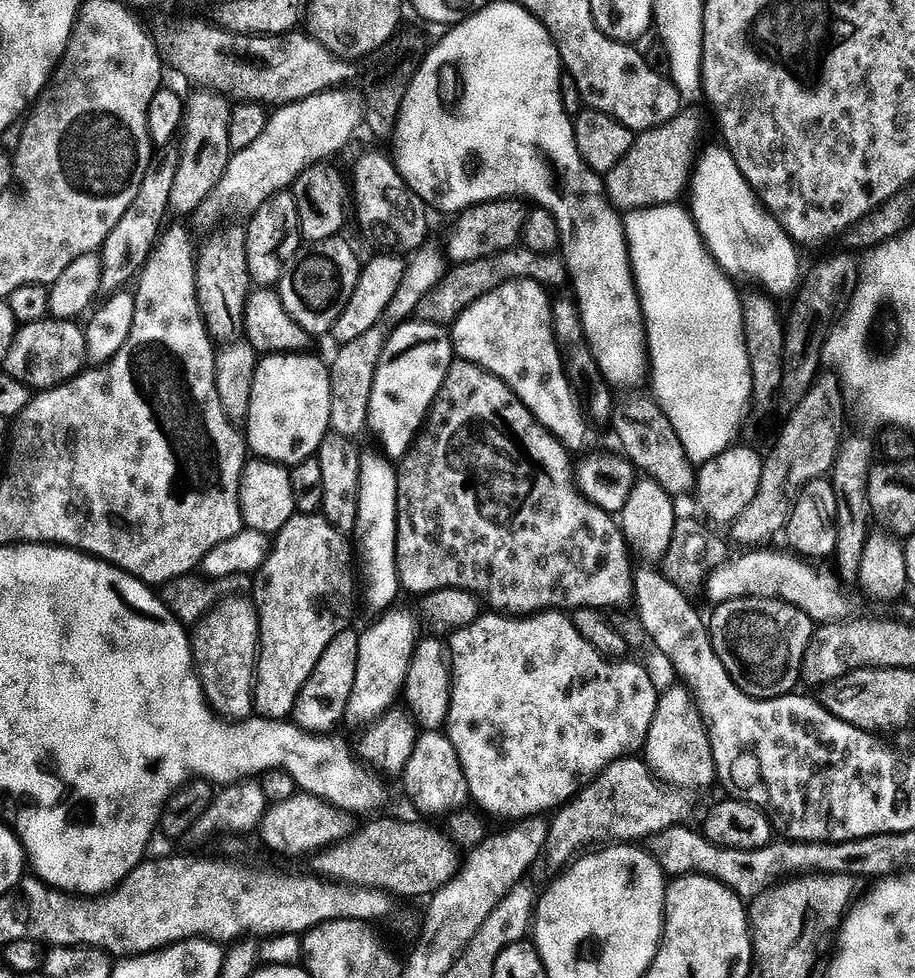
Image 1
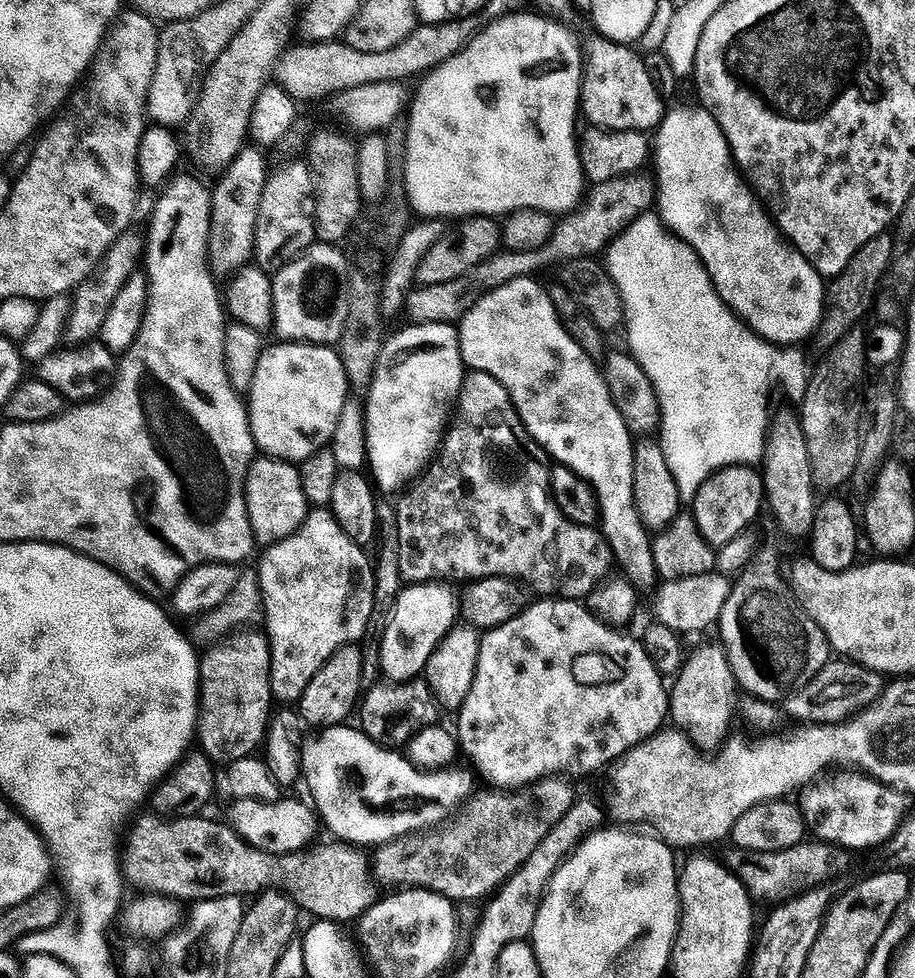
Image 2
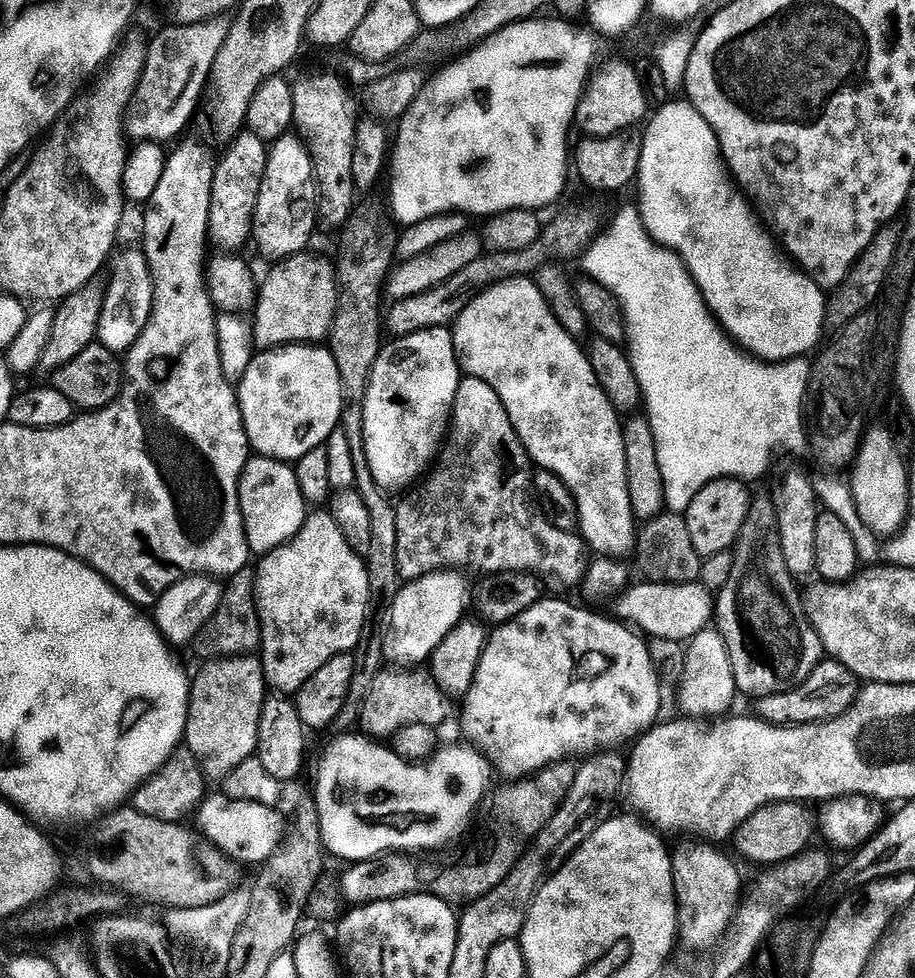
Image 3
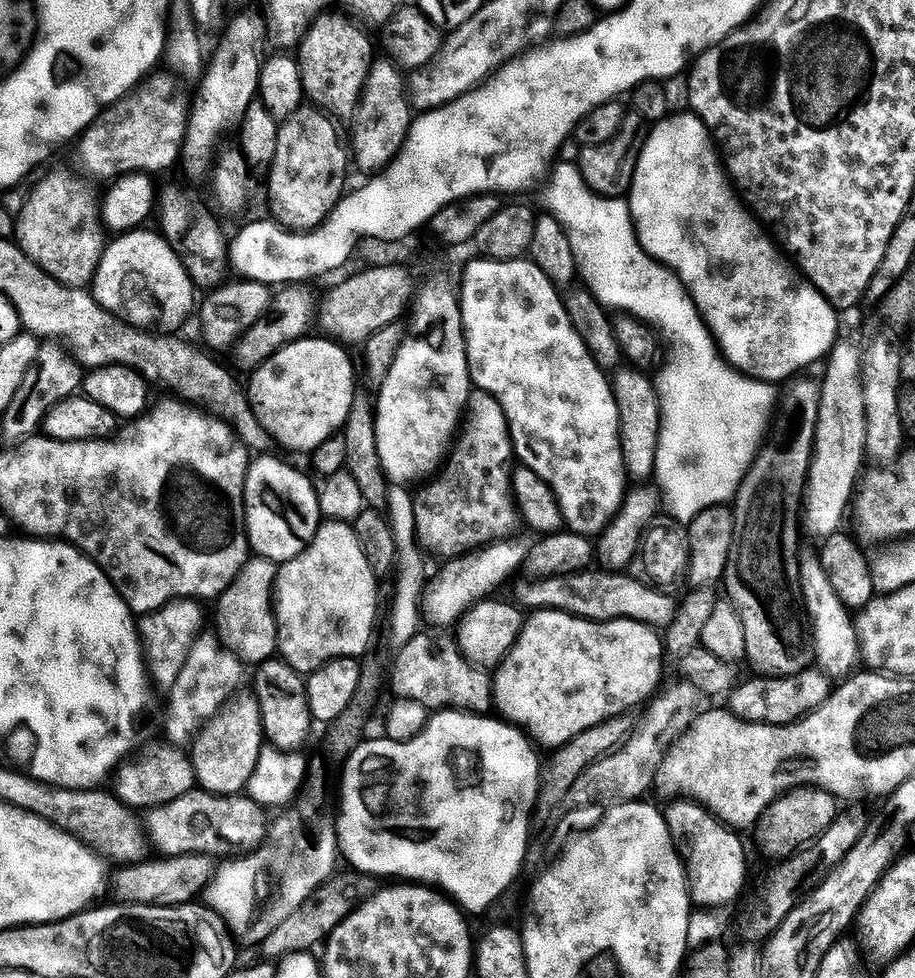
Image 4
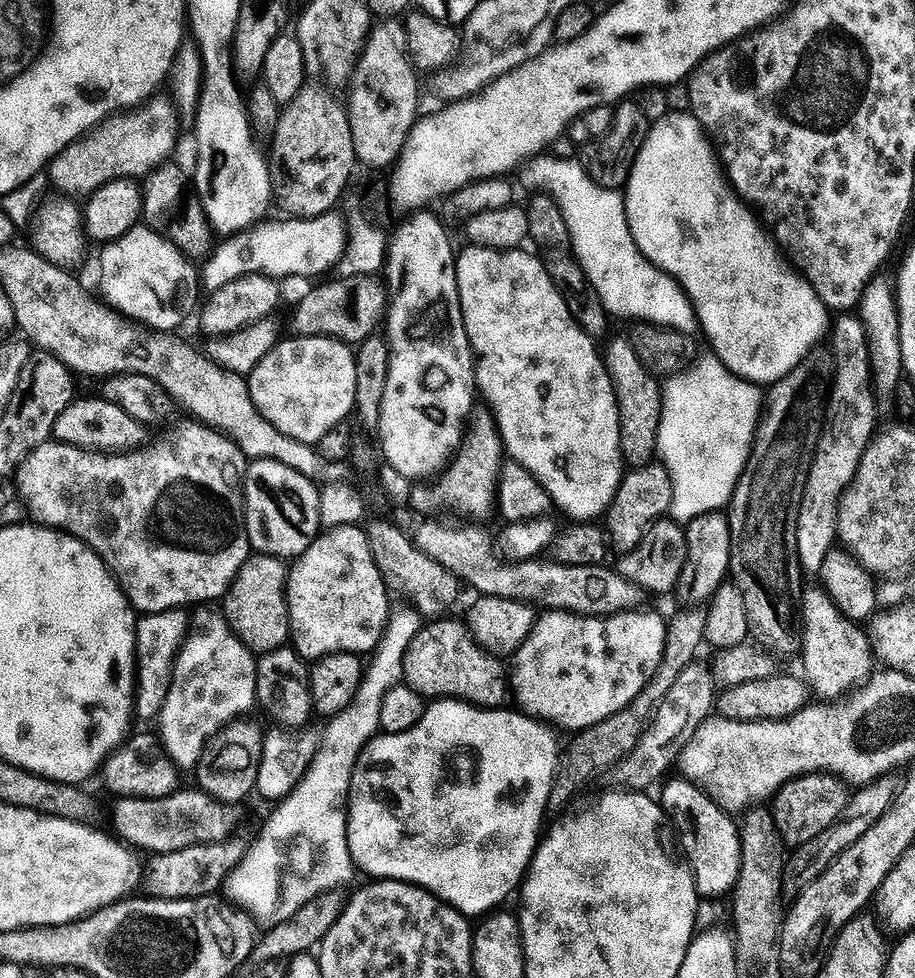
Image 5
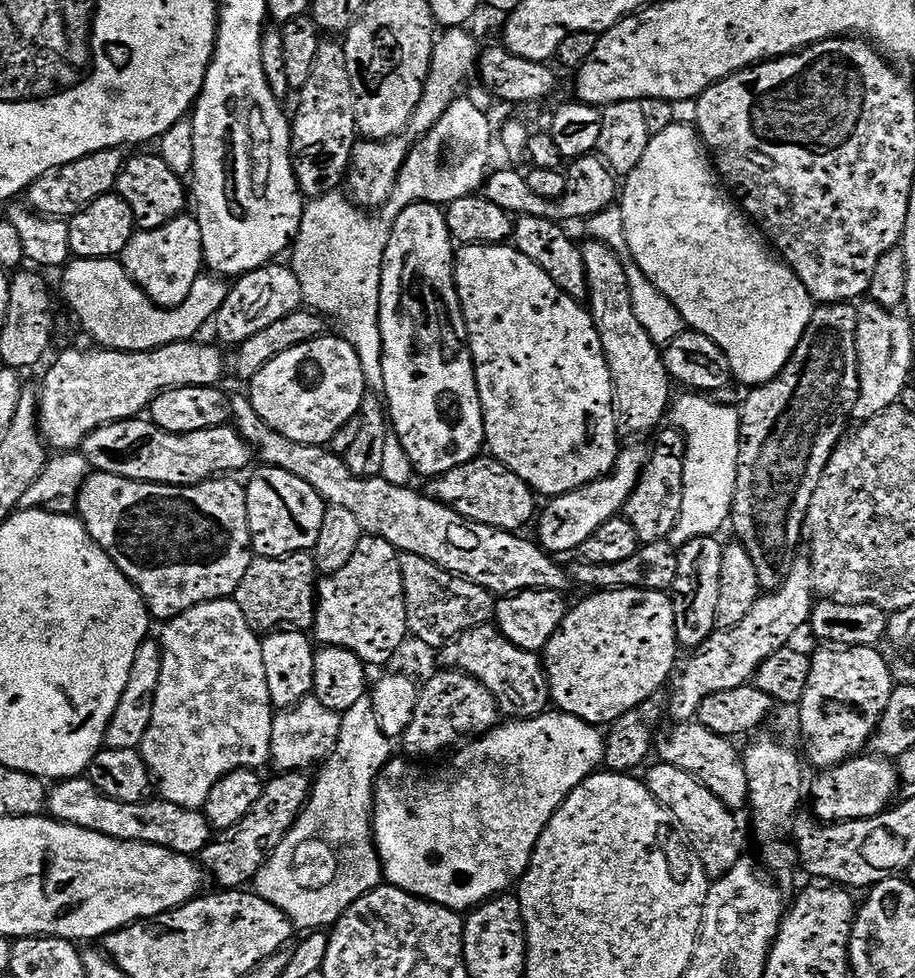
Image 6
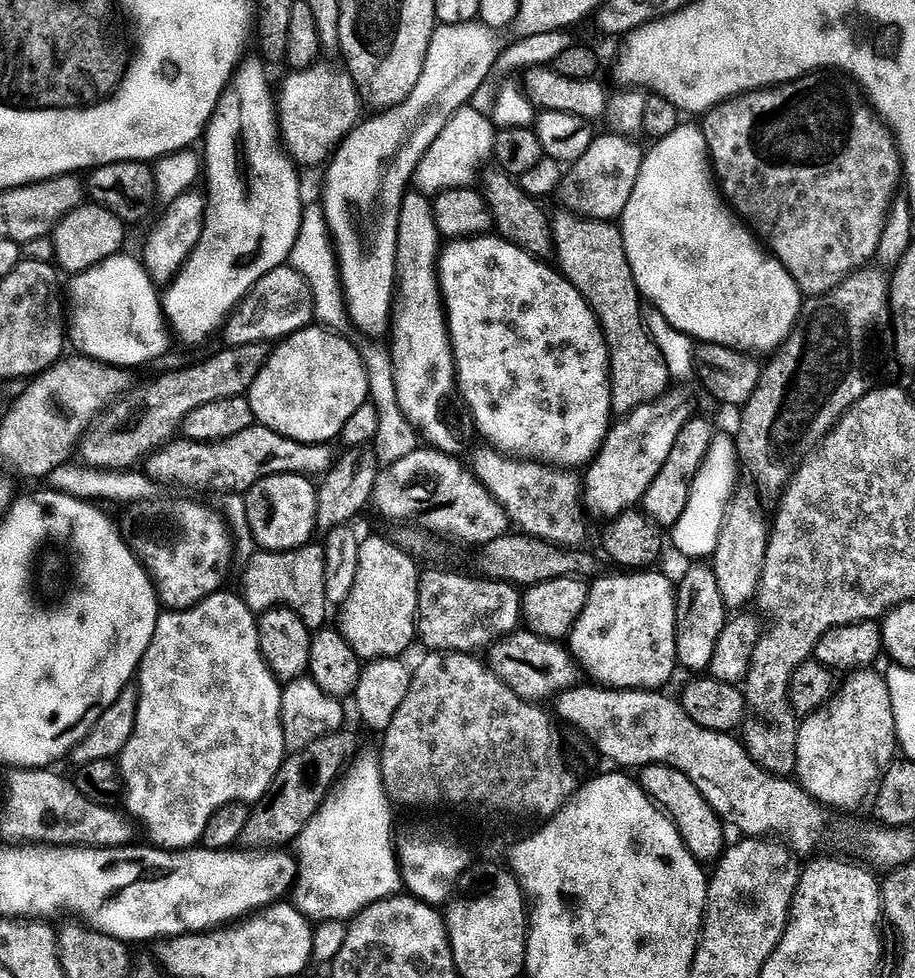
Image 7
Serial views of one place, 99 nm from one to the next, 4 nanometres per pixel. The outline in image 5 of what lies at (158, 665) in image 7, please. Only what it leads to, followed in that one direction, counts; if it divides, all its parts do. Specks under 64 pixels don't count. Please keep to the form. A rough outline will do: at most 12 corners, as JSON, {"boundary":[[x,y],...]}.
{"boundary":[[197,607],[158,721],[181,770],[257,707],[257,657]]}

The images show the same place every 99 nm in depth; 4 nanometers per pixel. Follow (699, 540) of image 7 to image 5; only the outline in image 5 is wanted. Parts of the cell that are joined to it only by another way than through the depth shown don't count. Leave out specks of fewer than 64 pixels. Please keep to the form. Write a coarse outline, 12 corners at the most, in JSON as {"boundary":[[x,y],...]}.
{"boundary":[[719,362],[663,381],[682,525],[727,509],[762,392]]}

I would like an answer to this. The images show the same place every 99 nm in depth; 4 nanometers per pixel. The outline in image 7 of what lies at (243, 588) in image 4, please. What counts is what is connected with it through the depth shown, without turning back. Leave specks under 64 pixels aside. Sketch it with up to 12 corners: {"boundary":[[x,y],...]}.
{"boundary":[[324,547],[257,551],[242,599],[287,606],[319,631],[330,611]]}

